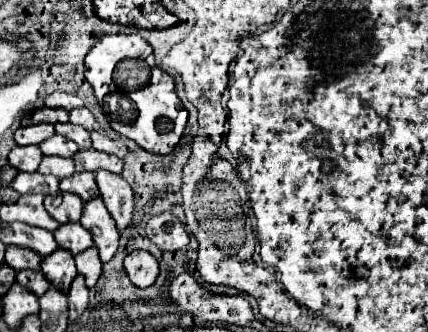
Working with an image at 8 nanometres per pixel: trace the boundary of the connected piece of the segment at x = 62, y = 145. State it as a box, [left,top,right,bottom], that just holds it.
[40,134,78,158]

